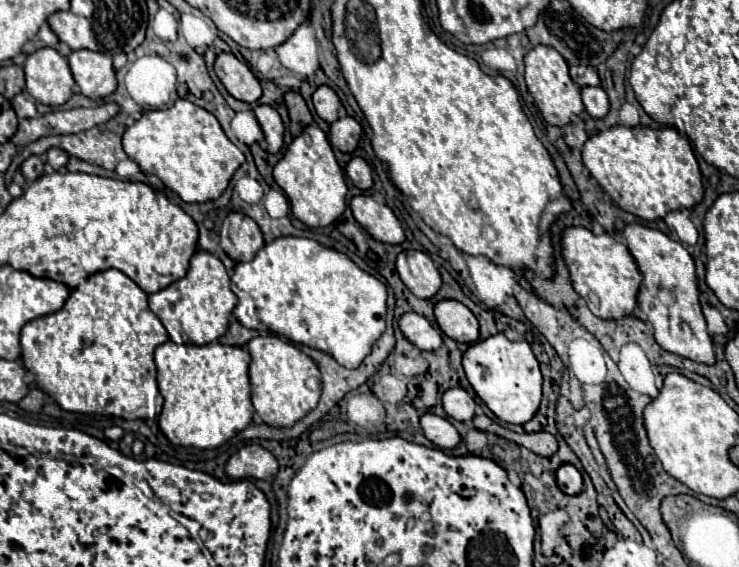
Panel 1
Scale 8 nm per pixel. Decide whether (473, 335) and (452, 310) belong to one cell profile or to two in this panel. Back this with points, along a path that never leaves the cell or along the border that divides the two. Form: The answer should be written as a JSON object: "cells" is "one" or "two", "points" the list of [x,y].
{"cells":"one","points":[[462,323]]}

